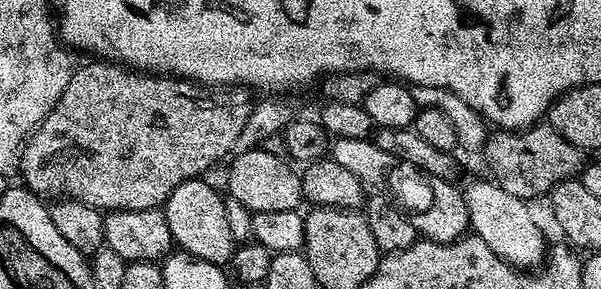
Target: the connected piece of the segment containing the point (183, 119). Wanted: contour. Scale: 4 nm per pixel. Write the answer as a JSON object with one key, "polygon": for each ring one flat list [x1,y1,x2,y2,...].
{"polygon":[[85,61,74,70,71,81,67,81,67,89,63,89,63,97,55,105,55,109,47,116,41,126,29,136,26,144,21,149,19,172,23,178,24,186,33,191,38,197,64,197,83,201,83,205,91,205,97,211,108,213,110,211,152,211,164,208,167,197,183,181,204,176,208,167,213,167,225,154,232,152,239,138,239,133,247,124,248,115,252,113,254,100,249,99,250,92,243,87,226,87,224,89,206,89,200,83,187,79,178,79,172,75,158,75,144,71,134,71,120,63,108,61]]}

